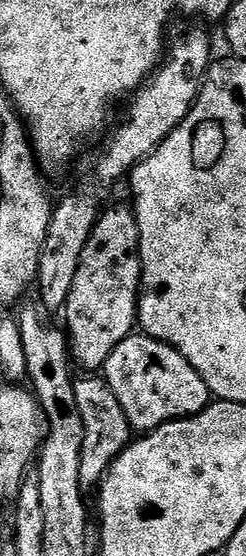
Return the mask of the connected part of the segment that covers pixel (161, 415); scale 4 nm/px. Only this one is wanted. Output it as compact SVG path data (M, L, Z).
M131 335L123 339L105 360L103 376L111 391L115 391L115 399L119 399L130 430L141 435L153 432L168 421L194 417L211 403L209 388L199 371L166 341L156 341L153 337Z

